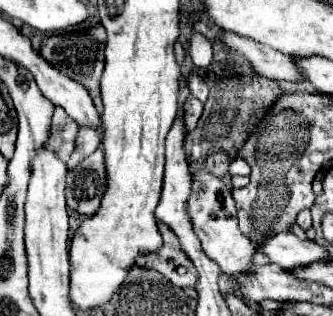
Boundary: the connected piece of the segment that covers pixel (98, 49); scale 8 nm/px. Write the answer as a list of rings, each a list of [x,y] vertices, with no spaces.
[[[93,26],[93,28],[81,30],[81,32],[65,32],[65,34],[59,34],[59,36],[47,36],[41,42],[41,48],[39,48],[39,54],[49,64],[53,64],[61,72],[65,72],[69,78],[77,80],[79,84],[83,84],[87,88],[87,92],[91,94],[91,98],[93,98],[93,102],[99,110],[103,110],[101,108],[103,106],[101,96],[99,96],[99,78],[101,78],[101,72],[103,72],[103,46],[105,46],[105,40],[107,40],[105,28],[103,26]]]

